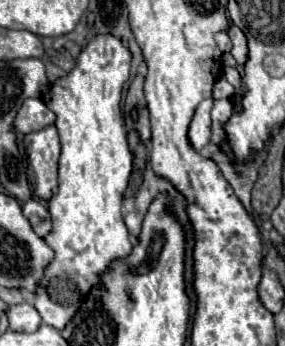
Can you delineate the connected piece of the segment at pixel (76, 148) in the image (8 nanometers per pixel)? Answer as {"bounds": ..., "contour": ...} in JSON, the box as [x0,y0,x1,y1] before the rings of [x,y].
{"bounds":[35,36,132,330],"contour":[[[96,36],[78,56],[76,68],[52,84],[50,92],[44,96],[46,106],[56,114],[56,128],[62,142],[62,156],[58,162],[58,194],[48,202],[52,216],[52,230],[44,238],[54,250],[54,260],[44,271],[41,287],[36,292],[35,308],[42,323],[62,330],[68,320],[78,312],[82,295],[86,296],[94,286],[101,285],[102,274],[108,272],[110,262],[120,260],[132,252],[132,242],[128,238],[128,228],[122,218],[122,194],[128,186],[132,170],[132,152],[126,142],[124,120],[120,112],[122,84],[130,76],[130,52],[114,36]]]}

